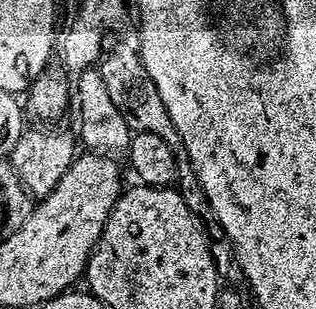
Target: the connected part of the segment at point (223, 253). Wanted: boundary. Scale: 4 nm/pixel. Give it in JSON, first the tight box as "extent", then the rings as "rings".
{"extent":[96,46,242,285],"rings":[[[133,46],[114,47],[110,52],[108,51],[101,56],[96,69],[104,77],[104,85],[108,88],[108,93],[112,97],[112,102],[116,104],[116,109],[120,109],[120,117],[124,117],[124,121],[128,121],[131,132],[156,133],[156,137],[168,141],[168,145],[176,157],[176,169],[178,170],[176,189],[184,197],[184,205],[188,205],[188,209],[192,209],[192,213],[200,221],[200,229],[204,229],[204,237],[208,237],[212,261],[218,270],[219,280],[223,284],[234,285],[234,282],[239,282],[242,279],[242,270],[236,265],[232,241],[224,233],[220,221],[214,219],[212,205],[208,205],[208,197],[204,195],[204,189],[196,177],[192,161],[184,149],[184,141],[180,137],[180,133],[176,133],[176,125],[172,125],[172,117],[168,117],[168,109],[164,105],[164,101],[160,99],[156,85],[152,85],[152,77],[148,77],[148,69],[144,69],[142,56]]]}

